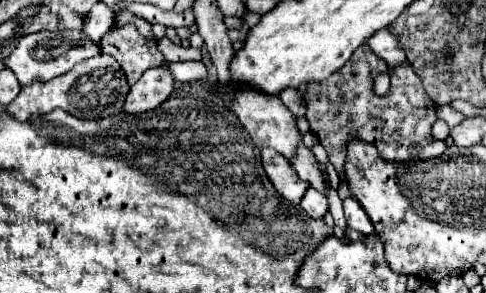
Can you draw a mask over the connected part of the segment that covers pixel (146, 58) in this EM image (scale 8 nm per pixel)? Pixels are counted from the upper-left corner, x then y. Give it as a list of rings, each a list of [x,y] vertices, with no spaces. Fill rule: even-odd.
[[[136,25],[112,27],[102,37],[100,51],[114,57],[120,63],[128,85],[134,85],[144,71],[164,65],[164,55],[160,53],[158,43],[146,39],[136,29]]]

